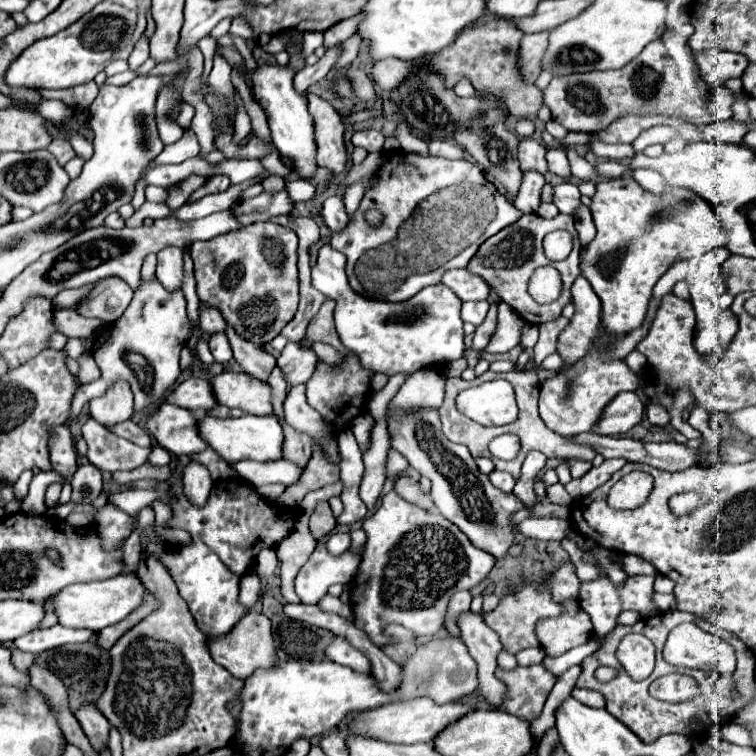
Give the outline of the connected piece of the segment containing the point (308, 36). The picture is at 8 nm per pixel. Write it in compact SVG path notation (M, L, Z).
M310 31L310 33L304 33L304 41L302 41L302 49L300 49L300 55L306 57L308 53L314 53L316 47L322 45L322 33L320 31Z

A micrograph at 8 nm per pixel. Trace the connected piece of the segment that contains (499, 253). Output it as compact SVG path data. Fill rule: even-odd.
M522 215L516 223L512 223L510 227L504 227L500 233L492 235L490 239L486 239L480 247L480 251L476 251L476 255L472 257L472 263L468 263L468 271L482 277L484 283L496 293L496 297L504 303L508 303L522 319L526 319L526 323L530 325L540 325L544 321L552 321L556 317L560 317L562 313L562 307L566 303L570 303L570 285L572 281L580 275L580 239L578 239L578 233L574 229L574 219L572 215L558 215L554 219L542 219L540 215ZM556 229L564 229L568 231L572 237L574 237L574 249L572 253L568 255L568 259L564 261L558 261L558 263L552 263L554 267L558 267L560 275L562 275L562 293L560 297L550 303L550 305L538 305L528 293L526 293L526 283L532 275L532 271L540 265L548 265L550 259L544 255L544 249L542 249L542 239L544 235L548 235L550 231L556 231Z

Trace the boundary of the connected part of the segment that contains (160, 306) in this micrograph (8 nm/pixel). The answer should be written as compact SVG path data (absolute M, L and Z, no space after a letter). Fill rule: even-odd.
M140 281L140 287L134 291L134 299L124 315L110 325L104 327L94 337L92 357L100 369L100 379L90 385L82 385L72 401L72 415L66 423L70 423L80 409L94 397L100 397L108 385L118 379L130 383L134 393L136 411L148 411L160 405L180 375L180 351L190 341L194 333L192 321L188 319L186 299L182 291L164 291L160 281ZM140 357L140 359L138 359Z

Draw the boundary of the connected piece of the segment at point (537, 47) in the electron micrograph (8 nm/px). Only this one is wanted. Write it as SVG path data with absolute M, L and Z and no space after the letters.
M548 31L524 35L520 41L520 77L524 83L534 83L540 75L540 61L548 45Z

